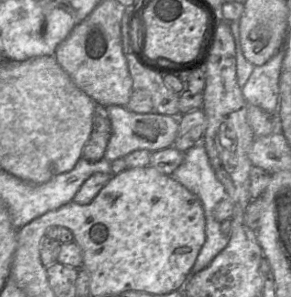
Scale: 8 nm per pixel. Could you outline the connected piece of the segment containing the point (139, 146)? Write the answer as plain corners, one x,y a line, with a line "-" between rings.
117,105
104,107
111,121
111,137
104,156
109,162
124,158
136,150
148,150
154,153
173,146
179,130
179,116
135,113

